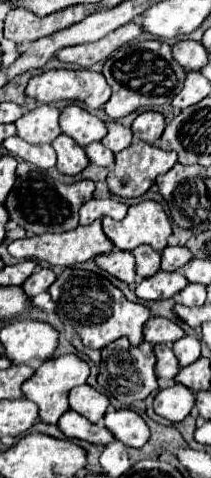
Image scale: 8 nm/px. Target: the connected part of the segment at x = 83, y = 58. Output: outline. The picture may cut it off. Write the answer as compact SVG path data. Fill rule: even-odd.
M131 21L123 27L119 27L117 31L105 35L103 39L95 41L95 43L85 43L85 45L75 45L75 47L65 47L61 49L55 57L59 61L65 61L65 63L75 63L75 65L95 65L99 61L105 61L111 57L111 53L115 49L119 49L121 45L137 39L141 35L141 27Z

